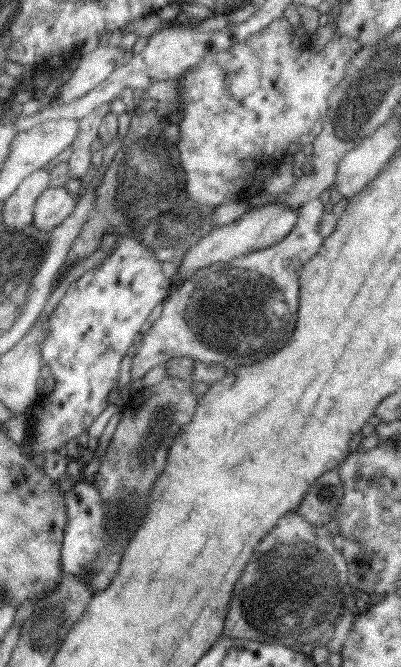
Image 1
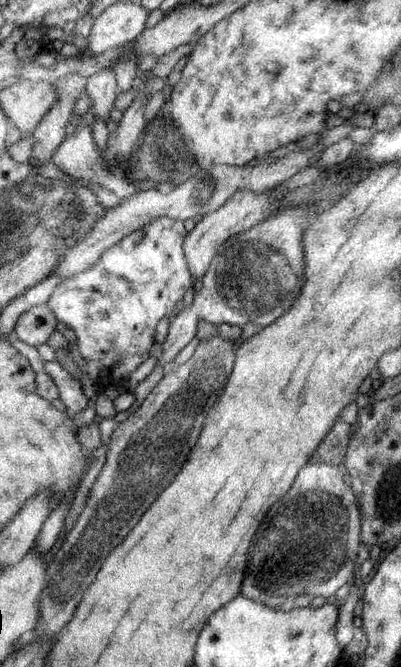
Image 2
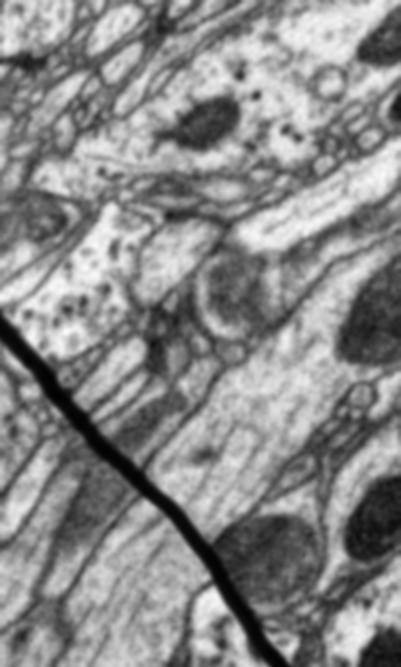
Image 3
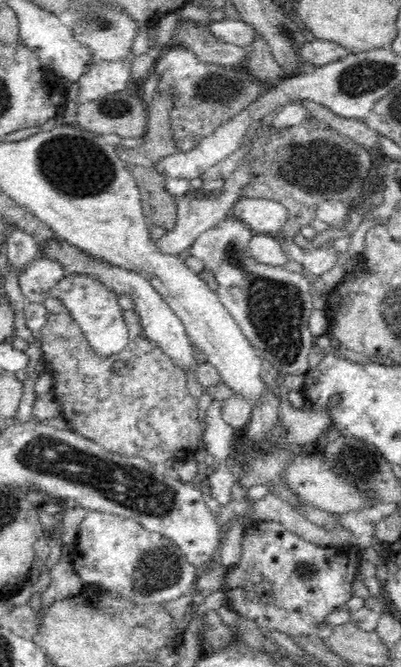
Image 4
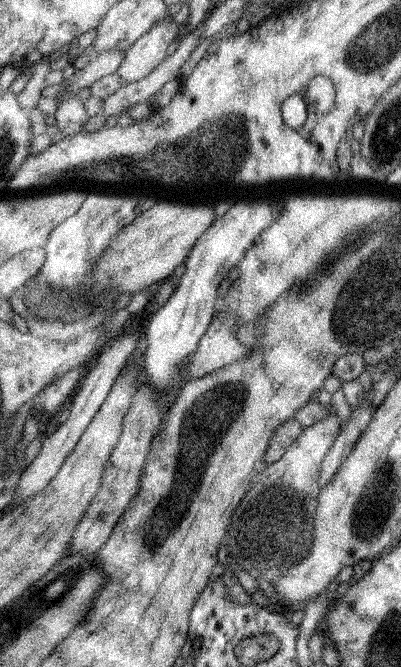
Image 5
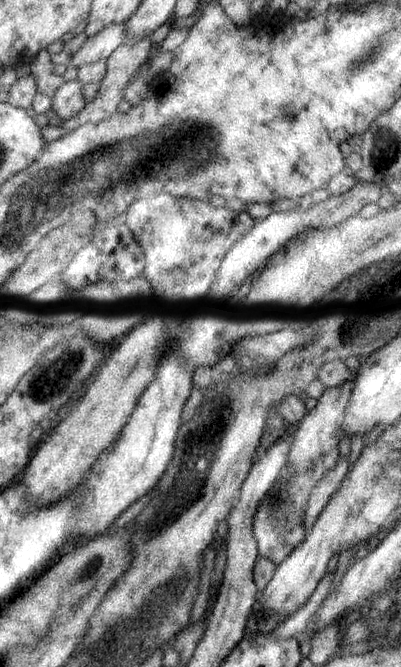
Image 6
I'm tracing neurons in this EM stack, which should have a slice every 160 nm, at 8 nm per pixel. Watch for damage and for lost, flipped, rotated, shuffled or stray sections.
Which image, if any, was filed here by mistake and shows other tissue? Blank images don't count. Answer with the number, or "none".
4

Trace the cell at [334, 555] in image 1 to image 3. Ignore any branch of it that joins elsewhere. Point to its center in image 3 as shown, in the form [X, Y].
[262, 567]

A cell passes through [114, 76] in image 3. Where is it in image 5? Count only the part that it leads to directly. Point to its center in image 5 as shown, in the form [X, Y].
[150, 53]

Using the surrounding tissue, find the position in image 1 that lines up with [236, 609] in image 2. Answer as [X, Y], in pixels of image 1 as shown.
[225, 637]

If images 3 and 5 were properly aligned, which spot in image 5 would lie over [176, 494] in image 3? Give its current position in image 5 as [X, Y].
[190, 457]

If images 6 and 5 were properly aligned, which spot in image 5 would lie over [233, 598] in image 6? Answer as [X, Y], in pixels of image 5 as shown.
[225, 605]

